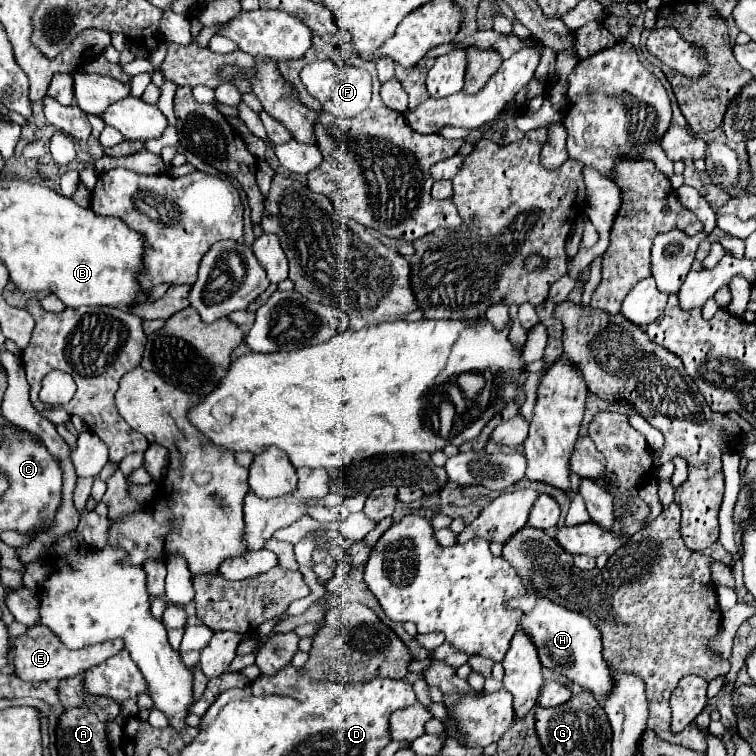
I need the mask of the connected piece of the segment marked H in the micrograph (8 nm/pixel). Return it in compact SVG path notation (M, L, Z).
M532 590L532 594L536 594L536 606L520 618L520 630L528 634L538 648L538 658L542 666L564 674L568 680L580 684L592 694L606 696L606 692L612 690L612 674L602 656L598 628L594 628L584 614L554 604L538 590Z

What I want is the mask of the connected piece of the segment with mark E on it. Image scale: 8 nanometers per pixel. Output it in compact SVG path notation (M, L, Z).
M34 624L24 634L10 640L10 664L14 666L14 676L18 676L24 682L48 682L48 680L62 680L84 674L88 668L108 660L122 648L124 644L120 644L120 640L112 640L112 642L96 644L92 648L68 650L64 648L64 644L56 640L56 636L52 636L52 632L48 632L48 628L44 628L42 624Z

